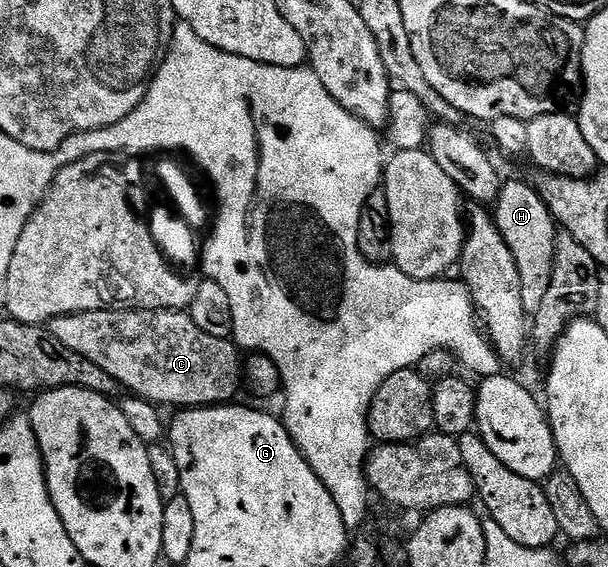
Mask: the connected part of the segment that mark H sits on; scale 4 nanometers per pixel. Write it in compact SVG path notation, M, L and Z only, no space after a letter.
M509 179L502 185L499 196L493 203L493 219L501 238L505 240L513 262L517 264L517 274L521 276L521 298L523 308L533 314L541 306L541 298L549 291L555 261L555 238L557 225L551 211L545 206L538 192L530 183Z

